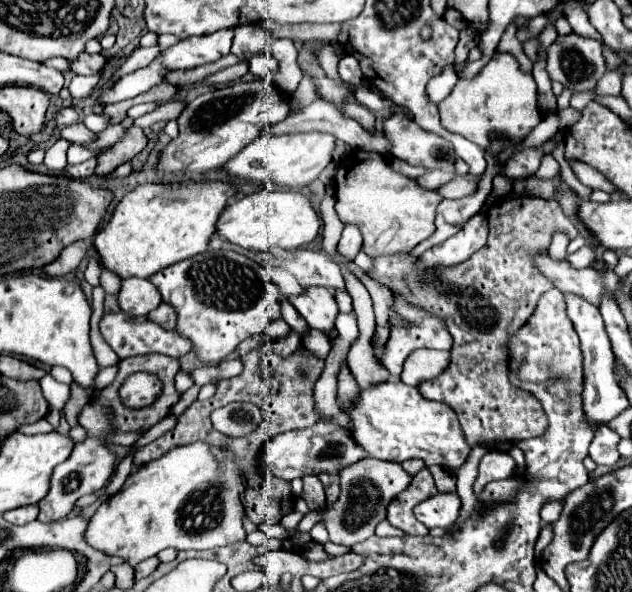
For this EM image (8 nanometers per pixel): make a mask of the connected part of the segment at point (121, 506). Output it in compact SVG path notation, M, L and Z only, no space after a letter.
M206 442L172 448L158 460L144 464L136 474L130 474L120 492L98 508L98 512L90 518L86 542L106 554L126 558L132 567L150 556L156 556L164 548L208 550L244 542L246 530L242 520L246 514L242 512L242 488L246 488L242 464L228 448L218 448Z

